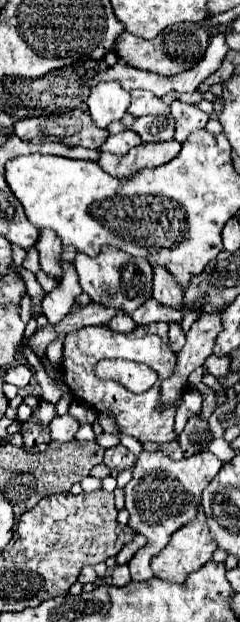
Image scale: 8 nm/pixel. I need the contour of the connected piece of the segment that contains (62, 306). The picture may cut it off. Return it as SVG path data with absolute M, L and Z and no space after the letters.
M63 260L62 267L64 267L62 283L58 283L56 289L50 291L42 301L42 311L48 319L52 319L56 315L66 315L70 311L70 307L74 305L74 297L78 297L82 293L82 287L78 283L76 267Z

